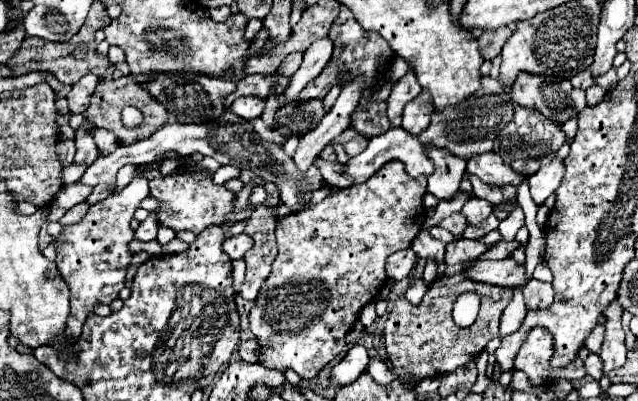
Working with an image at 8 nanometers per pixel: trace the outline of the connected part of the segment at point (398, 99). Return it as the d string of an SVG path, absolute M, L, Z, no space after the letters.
M408 67L408 73L402 79L392 83L392 93L390 93L386 103L388 103L388 119L390 119L390 123L394 127L398 127L400 121L402 121L404 105L408 101L412 101L420 91L422 91L422 87L420 87L420 83L414 77L412 67Z

